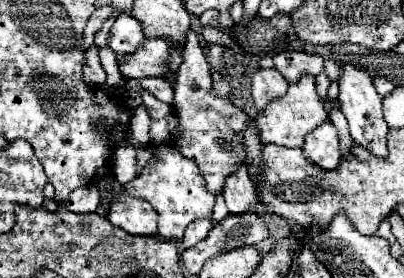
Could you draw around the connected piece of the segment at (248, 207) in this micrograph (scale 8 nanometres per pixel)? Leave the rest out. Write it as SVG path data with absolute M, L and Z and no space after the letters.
M240 169L240 173L234 173L224 187L224 199L228 205L230 215L240 215L240 213L260 213L260 205L256 201L256 193L252 189L252 179L248 177L246 169Z

